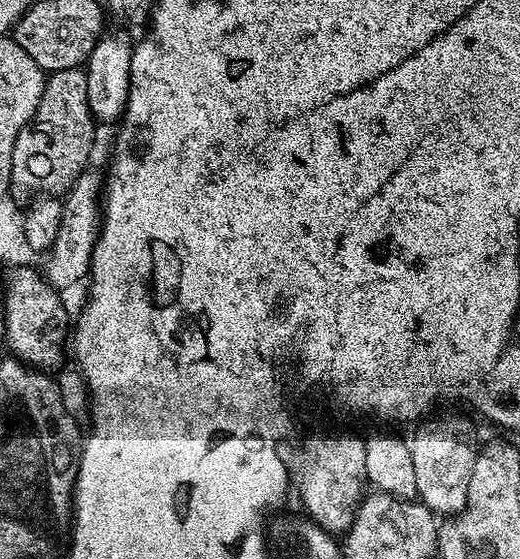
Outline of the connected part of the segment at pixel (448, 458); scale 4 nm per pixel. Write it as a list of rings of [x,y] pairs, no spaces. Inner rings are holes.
[[[430,420],[409,441],[413,469],[416,470],[417,499],[427,504],[431,512],[442,518],[453,518],[464,510],[468,502],[468,482],[472,482],[472,470],[476,466],[478,452],[466,441],[466,424],[462,420]]]

